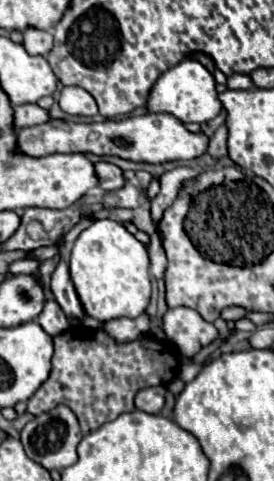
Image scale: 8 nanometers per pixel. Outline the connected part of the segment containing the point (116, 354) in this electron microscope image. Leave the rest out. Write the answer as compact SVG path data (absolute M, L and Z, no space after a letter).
M82 326L68 328L68 330L64 330L64 334L58 334L54 338L54 356L52 356L50 378L28 400L28 412L38 416L42 412L56 408L58 404L66 404L78 416L82 434L88 434L88 432L100 428L102 424L116 420L120 414L132 412L134 394L138 390L158 386L158 384L168 384L172 378L176 378L176 374L178 374L178 354L172 354L172 344L168 344L168 342L160 342L152 336L146 336L142 340L116 344L102 330L82 330Z

